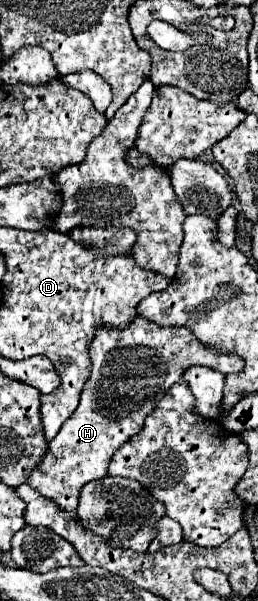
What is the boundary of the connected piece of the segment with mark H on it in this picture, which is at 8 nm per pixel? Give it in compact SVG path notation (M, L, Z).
M140 316L124 328L98 326L90 344L90 360L92 368L80 392L78 408L48 444L42 462L26 478L34 490L54 500L70 516L76 516L82 486L108 474L114 452L142 430L146 416L188 366L208 366L222 374L242 370L238 356L202 346L188 328L162 328Z

